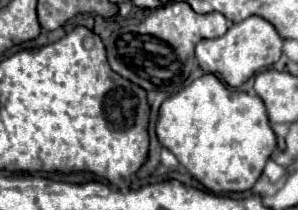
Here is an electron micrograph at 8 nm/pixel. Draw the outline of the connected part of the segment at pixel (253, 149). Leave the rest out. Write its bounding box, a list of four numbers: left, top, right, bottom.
[157,73,277,193]

